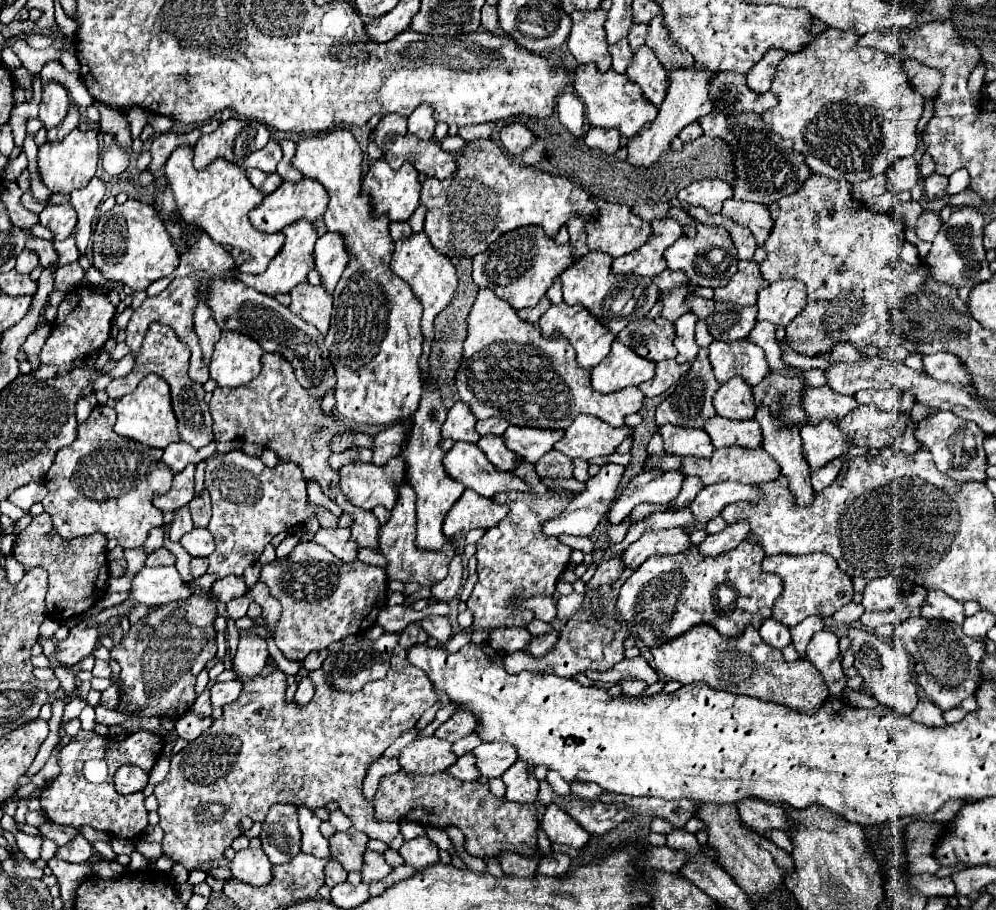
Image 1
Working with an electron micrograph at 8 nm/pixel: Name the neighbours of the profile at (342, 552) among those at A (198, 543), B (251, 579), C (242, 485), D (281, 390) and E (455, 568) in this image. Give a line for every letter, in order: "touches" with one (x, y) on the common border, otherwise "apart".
A: apart
B: apart
C: touches (329, 527)
D: touches (352, 538)
E: apart

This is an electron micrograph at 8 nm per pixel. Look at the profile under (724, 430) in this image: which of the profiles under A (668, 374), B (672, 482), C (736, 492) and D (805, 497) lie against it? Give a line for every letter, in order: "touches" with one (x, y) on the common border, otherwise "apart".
A: apart
B: apart
C: apart
D: touches (761, 430)

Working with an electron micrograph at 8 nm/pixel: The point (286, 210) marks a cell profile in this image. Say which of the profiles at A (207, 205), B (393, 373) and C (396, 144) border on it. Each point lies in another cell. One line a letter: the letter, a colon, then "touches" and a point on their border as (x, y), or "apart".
A: touches (254, 224)
B: touches (324, 189)
C: apart

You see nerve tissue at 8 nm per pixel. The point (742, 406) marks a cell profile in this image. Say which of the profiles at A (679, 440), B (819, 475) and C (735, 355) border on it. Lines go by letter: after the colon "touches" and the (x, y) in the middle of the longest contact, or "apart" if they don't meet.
A: apart
B: apart
C: touches (740, 377)

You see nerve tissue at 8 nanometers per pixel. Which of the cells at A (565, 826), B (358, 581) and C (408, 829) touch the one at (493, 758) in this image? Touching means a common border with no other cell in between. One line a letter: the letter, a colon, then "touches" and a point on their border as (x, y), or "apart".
A: apart
B: apart
C: apart

